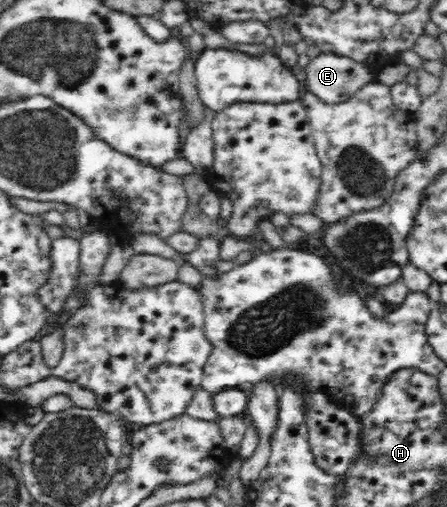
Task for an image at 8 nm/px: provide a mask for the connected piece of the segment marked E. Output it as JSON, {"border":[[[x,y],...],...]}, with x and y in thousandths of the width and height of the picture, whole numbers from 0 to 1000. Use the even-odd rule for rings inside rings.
{"border":[[[718,105],[680,134],[687,146],[680,178],[740,205],[767,205],[803,174],[837,160],[821,126],[747,105]]]}

